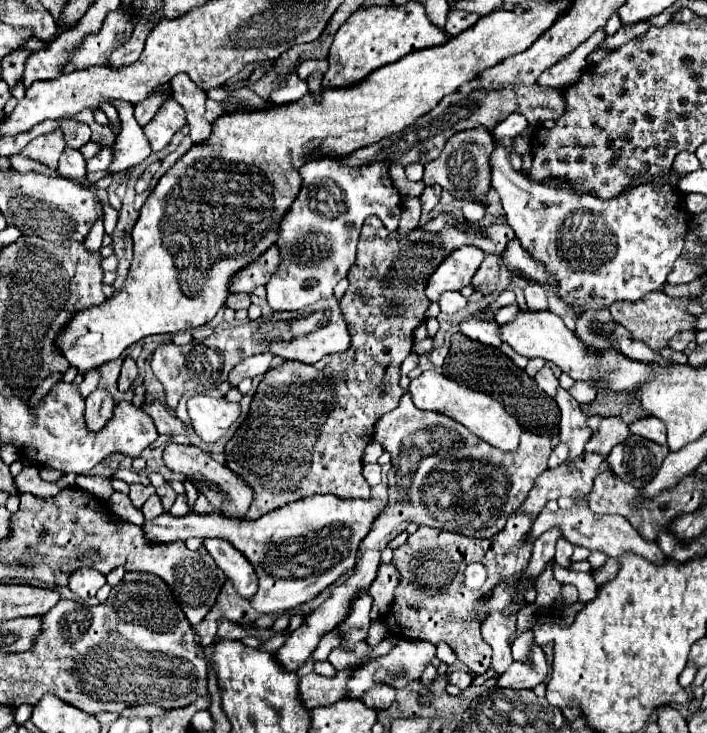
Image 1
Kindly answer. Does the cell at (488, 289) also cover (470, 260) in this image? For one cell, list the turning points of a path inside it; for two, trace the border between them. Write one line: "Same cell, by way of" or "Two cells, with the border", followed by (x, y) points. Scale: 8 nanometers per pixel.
Two cells, with the border (471, 285), (472, 277), (474, 277), (474, 275), (479, 271), (480, 265), (484, 262), (485, 256), (487, 254)

